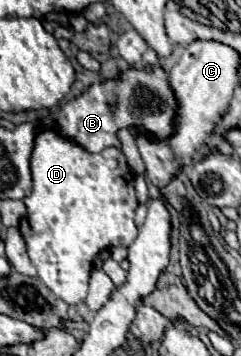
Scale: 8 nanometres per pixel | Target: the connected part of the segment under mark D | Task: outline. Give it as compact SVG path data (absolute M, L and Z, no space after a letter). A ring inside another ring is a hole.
M39 126L33 142L31 154L31 176L33 190L27 198L23 198L27 206L27 232L21 232L27 244L27 254L37 268L39 280L63 302L77 306L87 296L89 274L93 268L93 260L107 248L113 246L129 246L137 238L135 210L137 198L133 188L133 172L123 156L123 152L115 146L103 150L101 154L91 154L83 150L71 138L65 138L53 126Z

